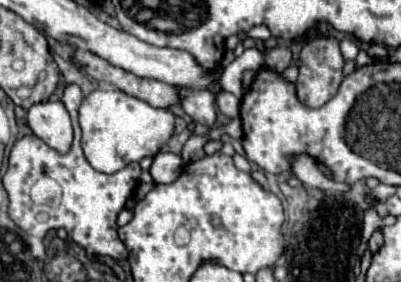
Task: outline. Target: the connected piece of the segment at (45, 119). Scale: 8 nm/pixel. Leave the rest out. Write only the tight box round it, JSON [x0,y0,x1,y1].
[27,102,73,154]

